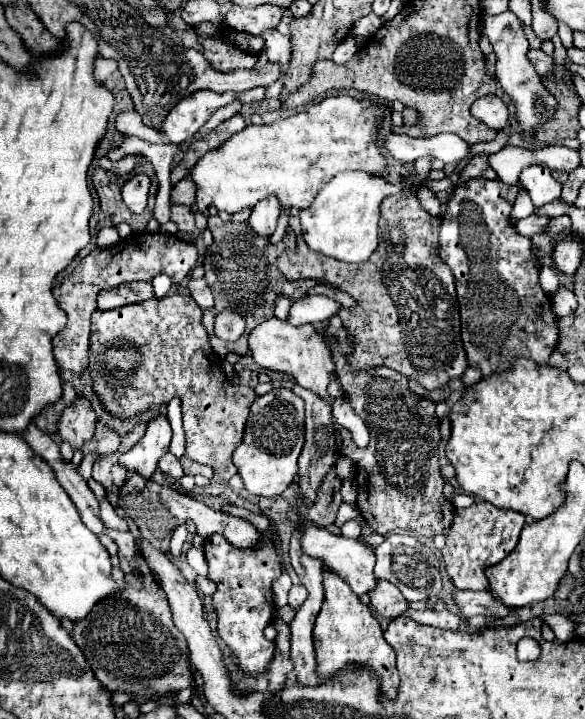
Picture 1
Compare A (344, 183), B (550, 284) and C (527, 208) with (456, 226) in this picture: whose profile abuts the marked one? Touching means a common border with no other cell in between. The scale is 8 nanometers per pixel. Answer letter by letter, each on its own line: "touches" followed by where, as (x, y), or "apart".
A: apart
B: touches (540, 285)
C: touches (512, 206)

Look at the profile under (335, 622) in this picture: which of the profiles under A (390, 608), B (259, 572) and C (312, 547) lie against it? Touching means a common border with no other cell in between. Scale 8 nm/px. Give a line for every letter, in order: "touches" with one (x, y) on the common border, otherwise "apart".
A: touches (373, 610)
B: apart
C: touches (343, 579)

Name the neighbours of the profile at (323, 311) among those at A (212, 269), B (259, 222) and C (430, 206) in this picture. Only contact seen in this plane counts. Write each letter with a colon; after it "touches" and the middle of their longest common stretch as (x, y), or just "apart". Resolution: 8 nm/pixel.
A: touches (299, 297)
B: apart
C: apart

